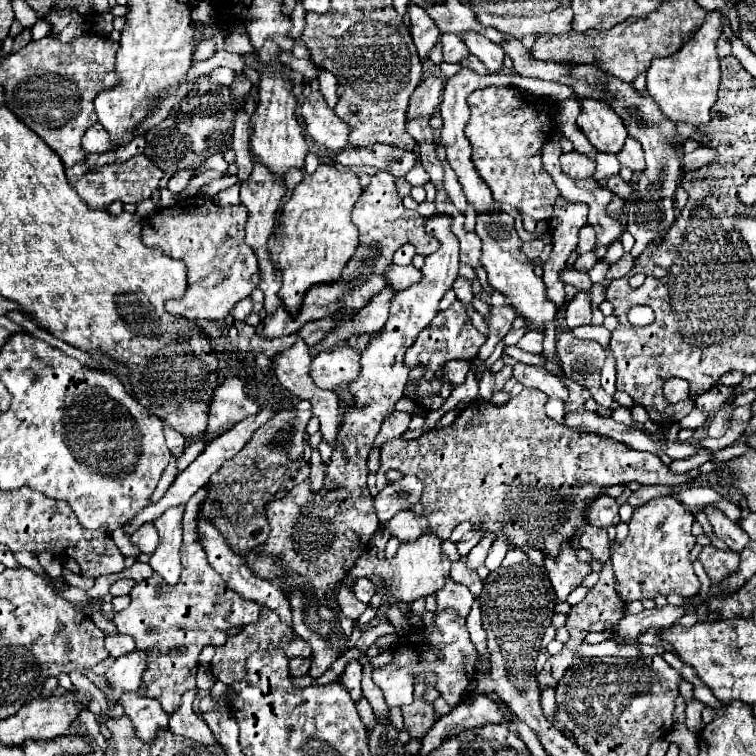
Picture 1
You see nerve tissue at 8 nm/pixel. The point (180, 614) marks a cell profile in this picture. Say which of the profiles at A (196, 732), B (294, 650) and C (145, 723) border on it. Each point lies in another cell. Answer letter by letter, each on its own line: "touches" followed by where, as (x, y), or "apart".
A: touches (181, 698)
B: touches (254, 621)
C: touches (158, 702)

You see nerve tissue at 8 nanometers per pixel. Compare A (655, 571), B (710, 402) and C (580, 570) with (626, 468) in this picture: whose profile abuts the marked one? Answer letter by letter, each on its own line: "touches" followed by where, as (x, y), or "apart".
A: touches (610, 549)
B: apart
C: touches (558, 549)

